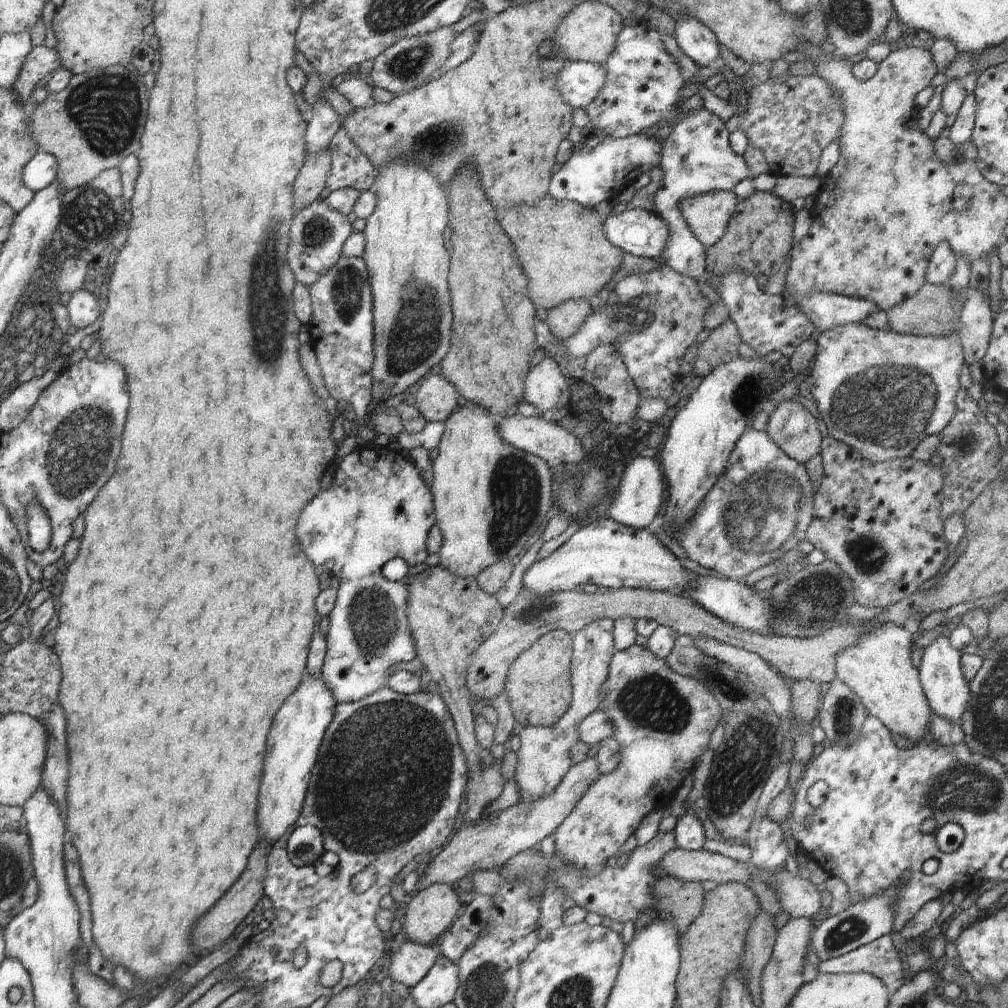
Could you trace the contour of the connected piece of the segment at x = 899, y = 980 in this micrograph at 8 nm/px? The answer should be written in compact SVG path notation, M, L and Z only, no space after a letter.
M892 934L881 936L840 958L820 962L819 974L865 972L876 976L890 992L890 996L906 982L903 977L899 951L892 942Z

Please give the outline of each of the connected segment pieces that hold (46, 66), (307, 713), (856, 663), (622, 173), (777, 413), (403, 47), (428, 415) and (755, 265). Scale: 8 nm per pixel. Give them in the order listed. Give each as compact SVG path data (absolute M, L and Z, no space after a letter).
M45 45L32 47L14 82L20 102L25 104L39 85L40 79L48 78L58 69L62 69L62 66L60 66L57 48L50 49Z
M308 676L276 712L268 734L268 748L266 748L264 774L262 774L264 778L260 786L258 843L264 842L270 847L298 820L309 791L310 775L318 758L318 749L328 724L332 722L336 705L337 702L322 677Z
M868 622L868 628L862 632L858 644L836 654L836 674L856 692L868 714L880 720L892 736L904 736L916 746L931 730L932 712L924 696L918 669L912 665L910 658L913 643L909 627Z
M646 131L622 138L606 135L604 140L596 133L583 136L577 144L573 144L572 156L552 175L548 193L556 200L580 203L591 209L606 200L614 202L642 173L648 174L653 167L660 166L664 142L649 136Z
M792 400L782 401L773 407L773 411L769 416L765 433L786 456L804 465L805 462L820 454L823 438L818 428L819 425L811 411L800 402Z
M452 25L436 28L434 32L406 37L381 52L374 59L373 70L367 78L374 88L382 88L400 96L434 80L452 54L452 40L458 36Z
M440 375L427 376L420 382L414 406L427 422L445 422L458 404L455 386Z
M755 191L746 200L739 200L724 236L713 246L705 247L706 271L724 276L728 270L740 268L740 272L752 276L776 275L793 246L795 214L791 203L769 192Z

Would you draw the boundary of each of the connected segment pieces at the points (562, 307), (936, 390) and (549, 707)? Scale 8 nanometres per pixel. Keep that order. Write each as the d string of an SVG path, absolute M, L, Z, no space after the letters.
M587 299L567 300L547 310L545 322L554 336L560 340L568 340L582 328L590 311L591 306Z
M858 322L825 330L816 342L815 367L805 381L816 400L818 412L829 435L857 450L866 460L880 463L910 457L925 438L940 434L956 414L959 374L964 364L964 351L957 332L944 338L932 338L883 331Z
M556 629L543 634L510 665L505 692L514 719L523 727L556 724L572 702L570 664L573 642L569 632Z

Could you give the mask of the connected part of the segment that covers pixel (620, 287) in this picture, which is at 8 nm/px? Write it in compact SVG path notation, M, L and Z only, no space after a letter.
M664 265L656 270L624 276L613 283L612 289L622 301L635 301L638 297L648 294L657 302L655 319L651 324L635 332L620 334L611 344L622 356L628 374L634 380L634 386L642 398L666 401L674 393L672 386L680 379L678 370L682 356L702 332L704 316L710 306L708 298L700 292L696 281Z

